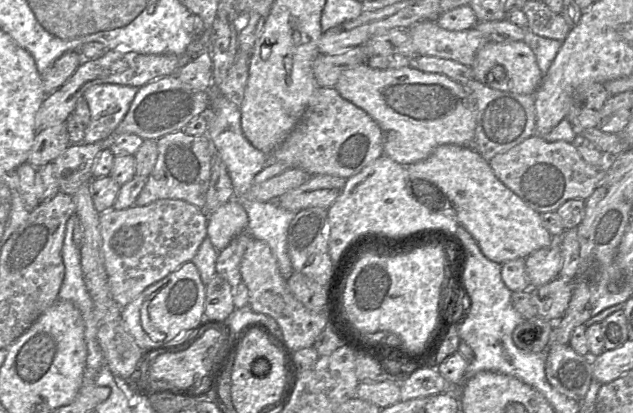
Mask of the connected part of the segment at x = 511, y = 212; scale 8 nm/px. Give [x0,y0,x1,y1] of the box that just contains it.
[405,145,555,264]

